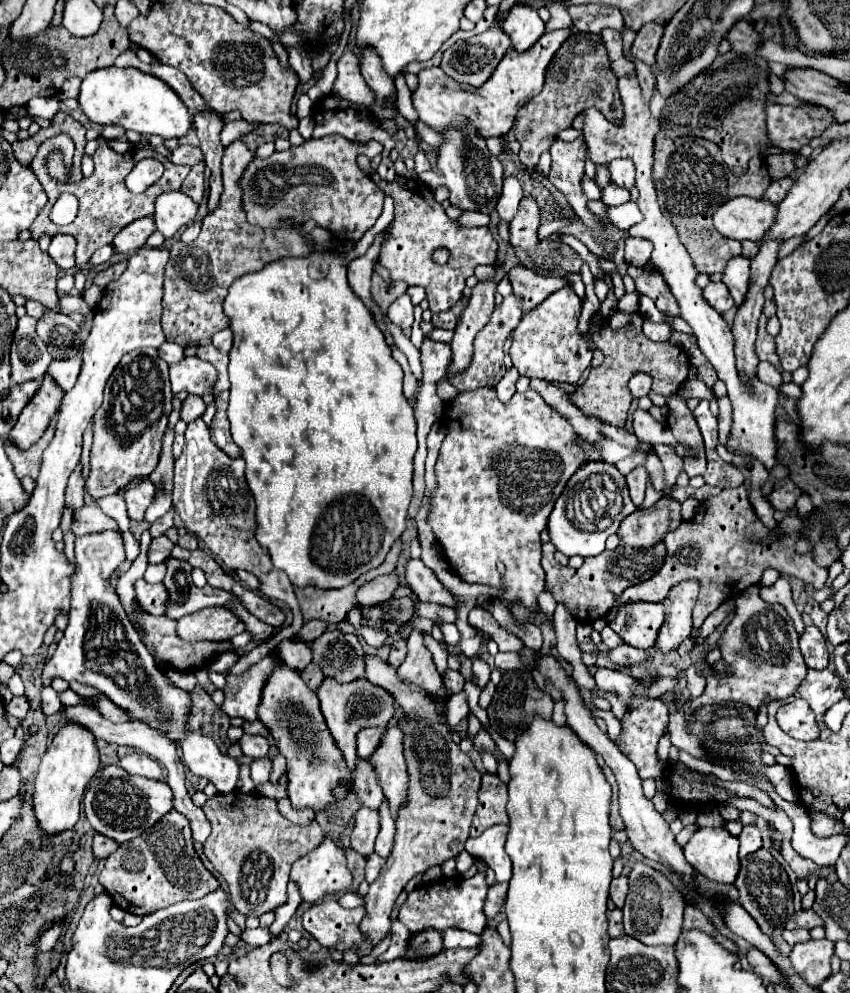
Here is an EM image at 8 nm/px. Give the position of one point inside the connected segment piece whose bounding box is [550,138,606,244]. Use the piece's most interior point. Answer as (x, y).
(567, 157)

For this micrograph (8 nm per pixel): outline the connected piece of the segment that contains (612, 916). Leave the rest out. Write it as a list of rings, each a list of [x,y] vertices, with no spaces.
[[[608,910],[608,934],[610,938],[622,938],[624,926],[622,926],[622,910]]]

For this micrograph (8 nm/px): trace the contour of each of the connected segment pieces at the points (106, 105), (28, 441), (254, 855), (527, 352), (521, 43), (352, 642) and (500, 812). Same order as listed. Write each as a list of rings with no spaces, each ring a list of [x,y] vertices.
[[[100,68],[90,72],[80,86],[80,108],[88,116],[88,120],[106,126],[116,124],[124,130],[134,130],[142,134],[156,134],[162,138],[180,138],[192,126],[186,106],[178,98],[178,94],[160,78],[152,74],[144,74],[136,68]]]
[[[46,374],[40,384],[40,390],[32,396],[32,402],[28,402],[28,406],[22,410],[22,414],[20,414],[16,426],[12,428],[12,432],[8,434],[8,438],[12,442],[16,442],[16,446],[22,450],[30,448],[48,428],[48,422],[50,422],[52,414],[58,410],[62,396],[64,396],[64,392]]]
[[[240,790],[208,798],[202,810],[212,824],[204,854],[228,882],[236,910],[244,916],[260,916],[284,904],[292,862],[322,842],[322,830],[316,818],[308,826],[298,826],[280,814],[274,798],[256,792],[242,794]]]
[[[566,284],[562,290],[548,296],[536,310],[522,316],[520,324],[514,328],[514,340],[510,348],[512,364],[518,368],[520,376],[542,378],[546,382],[578,382],[592,360],[592,350],[588,350],[586,338],[576,330],[580,310],[582,300]]]
[[[518,2],[508,10],[502,28],[510,36],[512,48],[524,52],[544,34],[544,20],[532,6]]]
[[[338,628],[326,630],[312,642],[312,662],[320,666],[326,678],[336,678],[340,684],[364,678],[366,662],[364,648],[356,634],[346,634]]]
[[[490,772],[482,774],[478,800],[480,804],[476,808],[470,836],[480,836],[486,828],[494,824],[508,824],[508,814],[506,814],[508,794],[506,794],[506,784],[498,778],[498,774]]]

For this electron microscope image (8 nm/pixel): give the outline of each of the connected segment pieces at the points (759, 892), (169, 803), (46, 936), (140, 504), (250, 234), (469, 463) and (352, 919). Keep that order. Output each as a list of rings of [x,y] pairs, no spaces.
[[[768,850],[748,854],[748,858],[740,860],[740,874],[734,886],[740,892],[742,908],[758,922],[760,930],[772,938],[778,952],[788,956],[792,948],[780,938],[780,930],[784,930],[782,922],[788,922],[788,918],[794,914],[794,904],[792,904],[792,886],[788,882],[788,874],[782,868],[782,864]]]
[[[108,766],[98,772],[84,796],[84,812],[92,828],[116,842],[128,842],[140,836],[170,810],[174,810],[174,798],[166,782],[130,776],[120,766]]]
[[[61,921],[42,934],[36,956],[38,956],[40,953],[47,952],[54,948],[55,944],[61,936],[64,924],[65,922]]]
[[[146,478],[138,488],[132,488],[126,492],[126,506],[128,506],[128,516],[132,520],[144,520],[146,508],[152,504],[156,486]]]
[[[234,140],[222,158],[222,180],[224,192],[220,196],[220,206],[208,212],[202,220],[202,232],[196,242],[184,244],[176,242],[170,248],[170,260],[166,266],[164,278],[164,312],[162,312],[162,330],[166,340],[180,346],[206,346],[212,342],[212,336],[228,328],[228,318],[222,314],[222,302],[228,294],[230,284],[248,272],[260,270],[272,260],[284,256],[308,256],[310,250],[304,244],[304,238],[292,228],[260,228],[252,226],[244,218],[240,178],[252,162],[254,152],[250,152],[240,140]]]
[[[494,388],[458,392],[454,400],[446,402],[442,418],[446,424],[446,438],[434,466],[436,488],[430,496],[428,524],[444,550],[444,558],[464,582],[488,586],[504,584],[498,600],[506,608],[512,606],[512,602],[520,602],[536,614],[536,610],[540,610],[538,596],[546,586],[546,574],[540,564],[540,532],[546,528],[552,506],[568,478],[586,464],[580,462],[580,450],[572,446],[576,432],[568,418],[548,406],[536,390],[516,392],[508,404],[498,400]]]
[[[336,900],[316,902],[302,914],[302,926],[324,948],[338,948],[344,952],[350,946],[358,946],[360,956],[368,956],[372,948],[358,930],[364,912],[362,906],[346,910]]]

